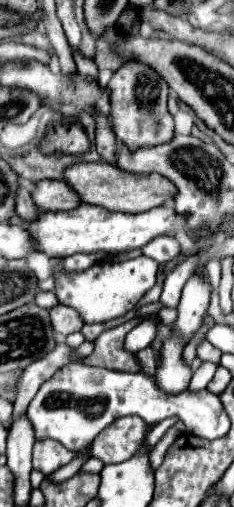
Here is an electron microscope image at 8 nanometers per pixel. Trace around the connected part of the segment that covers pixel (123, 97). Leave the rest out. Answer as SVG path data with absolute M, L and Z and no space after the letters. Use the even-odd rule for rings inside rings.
M136 60L124 62L110 78L108 82L110 90L110 102L112 102L112 122L114 122L114 134L120 142L124 142L130 150L142 148L142 146L156 146L162 142L172 140L174 136L174 122L166 108L168 98L168 84L152 66L146 66Z

